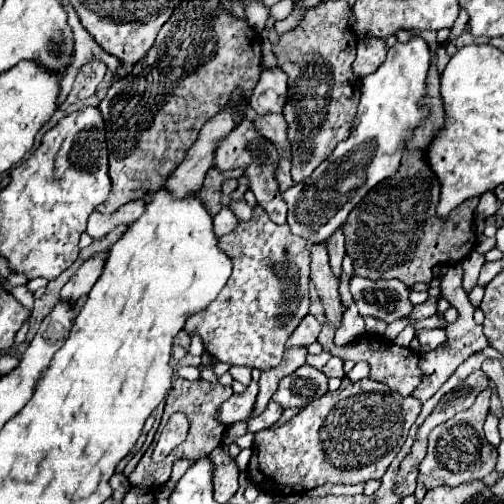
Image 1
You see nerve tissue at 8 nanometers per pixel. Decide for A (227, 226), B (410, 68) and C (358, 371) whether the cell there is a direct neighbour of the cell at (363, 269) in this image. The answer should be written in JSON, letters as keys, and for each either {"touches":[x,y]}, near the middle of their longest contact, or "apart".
{"A":"apart","B":{"touches":[404,145]},"C":"apart"}

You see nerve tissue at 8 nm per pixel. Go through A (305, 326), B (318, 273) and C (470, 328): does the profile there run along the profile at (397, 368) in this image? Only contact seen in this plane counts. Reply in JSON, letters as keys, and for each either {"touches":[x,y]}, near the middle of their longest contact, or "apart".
{"A":{"touches":[319,332]},"B":{"touches":[330,323]},"C":{"touches":[422,375]}}

